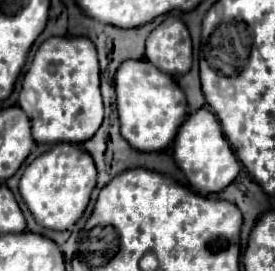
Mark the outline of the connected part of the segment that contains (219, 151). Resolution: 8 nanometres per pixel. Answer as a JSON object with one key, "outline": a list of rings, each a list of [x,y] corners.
{"outline":[[[204,107],[188,115],[186,123],[182,123],[178,129],[178,137],[174,139],[174,161],[184,171],[188,183],[202,195],[222,191],[236,179],[240,171],[240,163],[224,139],[218,119]]]}

